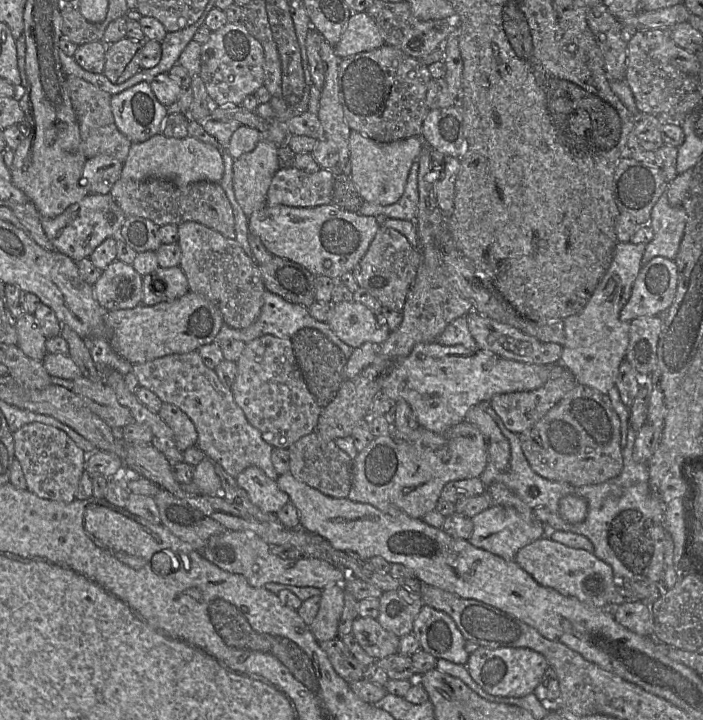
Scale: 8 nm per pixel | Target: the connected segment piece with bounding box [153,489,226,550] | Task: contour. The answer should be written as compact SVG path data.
M160 489L153 496L160 514L160 524L183 542L189 543L195 550L202 549L214 535L226 530L220 523L204 515L200 510L190 506L185 500L177 498L165 489Z

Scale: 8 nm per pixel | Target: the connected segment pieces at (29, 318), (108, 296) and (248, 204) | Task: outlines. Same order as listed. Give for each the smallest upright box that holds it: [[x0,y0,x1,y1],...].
[[16,313,48,362],[93,259,143,310],[233,136,280,217]]

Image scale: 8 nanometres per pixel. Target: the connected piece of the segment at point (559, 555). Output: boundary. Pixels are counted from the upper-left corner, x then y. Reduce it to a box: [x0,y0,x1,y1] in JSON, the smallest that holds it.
[514,538,618,608]

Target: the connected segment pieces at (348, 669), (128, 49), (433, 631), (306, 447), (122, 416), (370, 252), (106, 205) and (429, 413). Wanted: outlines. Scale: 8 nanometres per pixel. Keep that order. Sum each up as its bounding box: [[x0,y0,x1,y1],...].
[[319,638,367,683],[103,38,142,83],[412,605,470,664],[289,432,353,498],[71,376,134,430],[351,225,419,311],[40,194,126,262],[381,343,552,433]]

